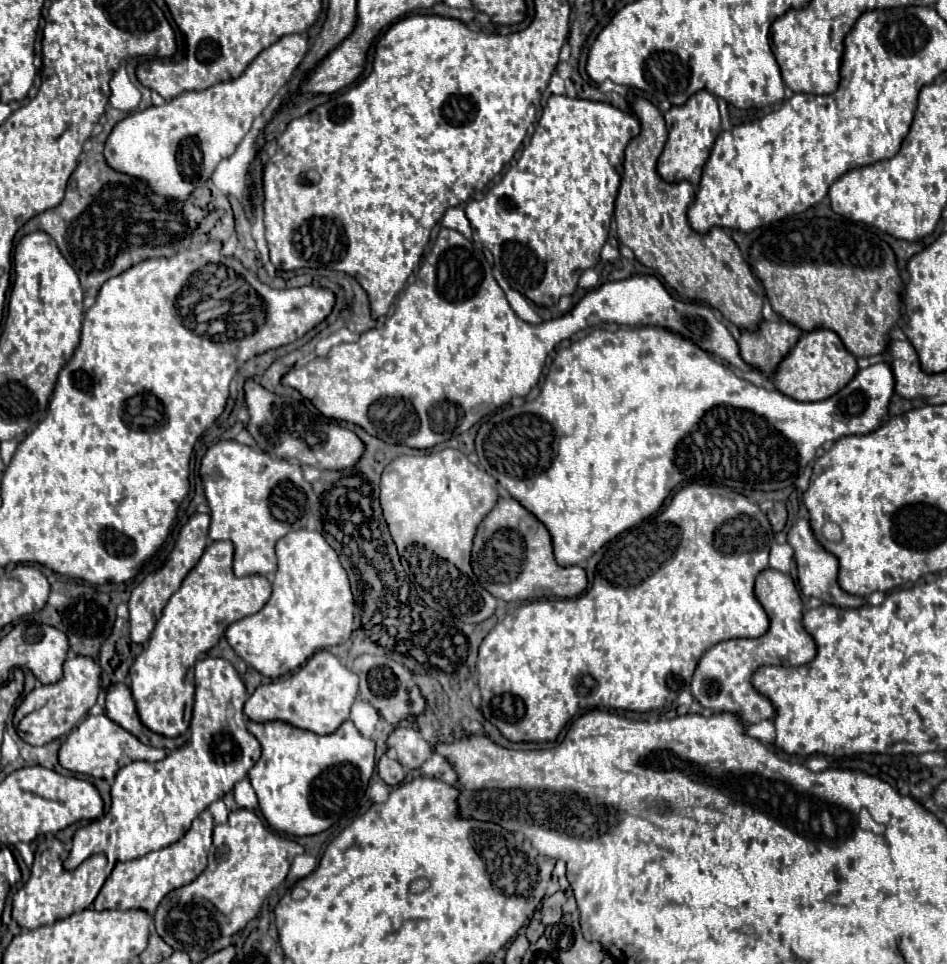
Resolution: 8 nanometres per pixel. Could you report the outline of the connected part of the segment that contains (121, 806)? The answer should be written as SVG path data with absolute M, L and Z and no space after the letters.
M206 656L206 658L200 658L194 668L196 668L196 692L194 692L194 712L192 712L192 720L190 720L190 738L188 738L188 742L186 742L184 746L172 750L172 752L170 752L164 760L160 760L160 762L130 762L128 766L124 766L124 768L118 770L116 782L112 784L112 806L110 806L110 810L108 810L102 818L92 820L92 822L86 824L84 828L78 828L78 830L76 830L76 834L74 834L74 846L72 846L72 850L70 850L68 860L64 862L64 868L66 868L66 870L74 870L78 864L82 864L82 862L84 862L86 858L90 858L92 854L106 854L108 862L116 864L118 862L126 862L126 860L140 858L140 856L144 856L144 854L148 854L148 852L154 852L154 850L160 850L160 848L166 848L166 846L178 842L178 840L186 834L186 830L190 828L192 820L194 820L202 810L206 810L214 800L218 800L218 798L222 798L226 792L230 792L238 780L246 778L246 776L248 776L248 770L258 762L258 758L260 758L260 742L246 730L246 722L244 722L244 714L242 714L242 708L244 708L244 702L246 702L246 688L244 688L244 682L240 680L238 672L234 670L234 666L232 666L228 660L224 660L224 658L210 658L210 656Z

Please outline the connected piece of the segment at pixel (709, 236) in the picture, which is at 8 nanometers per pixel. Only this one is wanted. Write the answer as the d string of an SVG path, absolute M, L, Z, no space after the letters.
M640 96L630 100L630 108L638 116L642 130L626 146L622 184L616 196L614 220L618 224L620 242L628 246L644 266L656 270L682 298L708 302L738 328L756 328L762 320L764 288L752 276L736 242L720 226L710 228L706 234L692 230L686 210L694 202L694 186L686 180L670 184L656 172L656 160L668 136L664 116L652 102Z

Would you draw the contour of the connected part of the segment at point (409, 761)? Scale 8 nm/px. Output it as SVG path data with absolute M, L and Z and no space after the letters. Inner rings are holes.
M398 726L392 730L392 734L386 740L388 748L394 752L396 760L410 770L420 768L434 752L432 744L428 744L418 730L410 728L410 726Z

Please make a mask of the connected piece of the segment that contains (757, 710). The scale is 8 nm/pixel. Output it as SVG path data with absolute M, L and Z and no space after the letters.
M766 568L758 574L754 594L770 618L770 628L756 640L726 640L712 646L698 662L692 678L692 694L710 714L730 712L742 722L760 722L774 718L774 706L768 698L758 694L752 686L752 674L764 664L800 666L812 662L816 656L816 644L802 626L802 600L794 580L774 568Z

